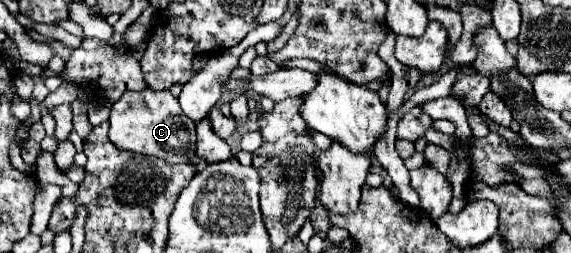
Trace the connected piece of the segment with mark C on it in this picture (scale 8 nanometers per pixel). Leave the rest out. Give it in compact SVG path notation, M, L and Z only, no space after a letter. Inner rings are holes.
M145 88L141 92L125 92L113 104L109 122L109 140L121 150L159 156L169 164L191 162L195 158L195 122L181 112L177 98L169 90Z

